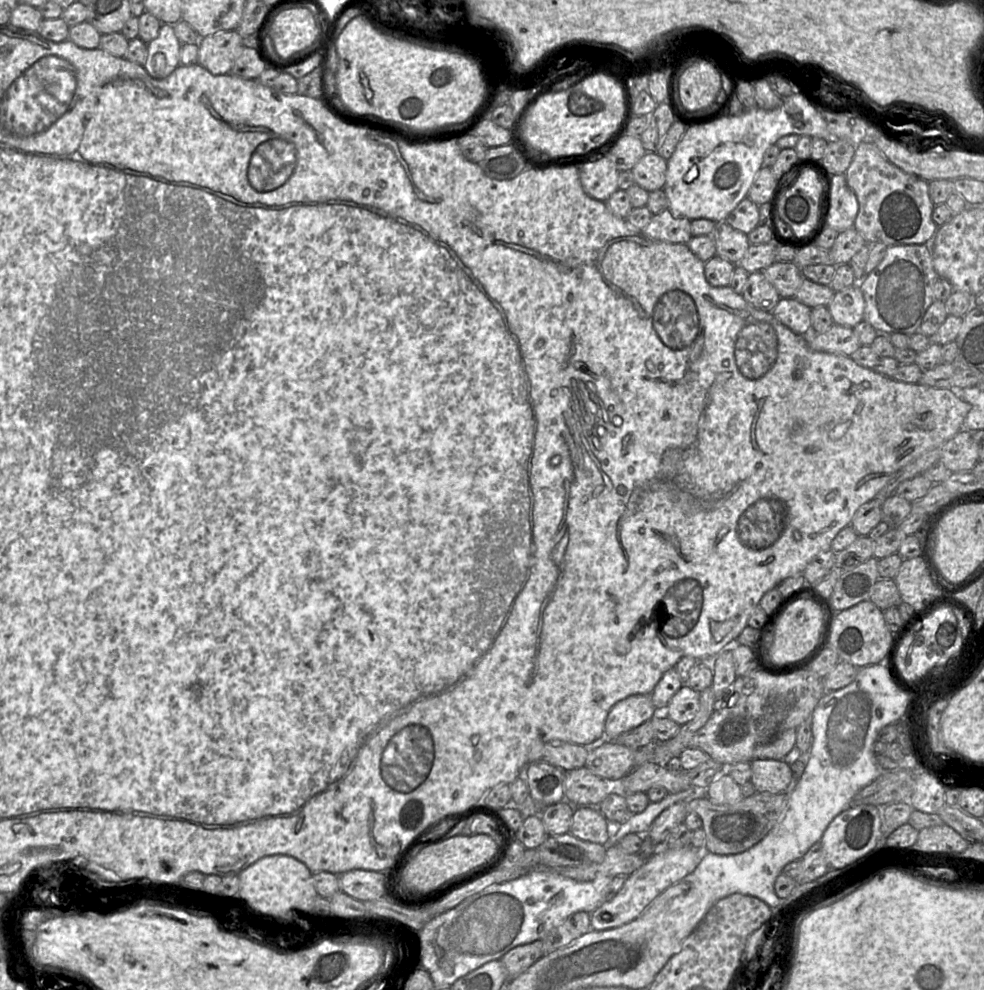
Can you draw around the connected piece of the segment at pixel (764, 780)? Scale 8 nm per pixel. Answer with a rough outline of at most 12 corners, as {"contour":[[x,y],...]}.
{"contour":[[753,759],[756,792],[787,790],[792,771],[783,760]]}

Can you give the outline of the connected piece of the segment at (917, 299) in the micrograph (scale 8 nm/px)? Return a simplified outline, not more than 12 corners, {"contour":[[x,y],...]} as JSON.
{"contour":[[925,244],[888,246],[862,280],[864,321],[912,335],[936,300]]}

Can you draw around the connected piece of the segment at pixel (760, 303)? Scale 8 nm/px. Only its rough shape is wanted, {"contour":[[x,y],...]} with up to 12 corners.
{"contour":[[761,271],[749,273],[741,295],[773,311],[781,298]]}

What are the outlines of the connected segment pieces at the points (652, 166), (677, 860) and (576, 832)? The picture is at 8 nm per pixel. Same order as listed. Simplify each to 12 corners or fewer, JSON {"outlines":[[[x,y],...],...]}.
{"outlines":[[[646,152],[631,169],[649,192],[663,189],[667,160]],[[660,847],[590,913],[591,929],[637,918],[690,874],[703,849]],[[598,807],[574,809],[570,833],[607,845],[610,825]]]}

